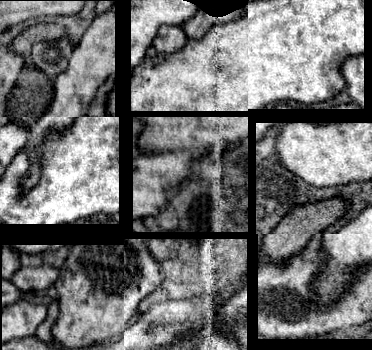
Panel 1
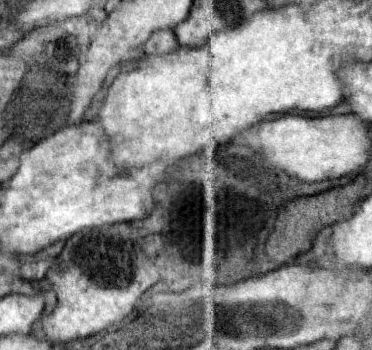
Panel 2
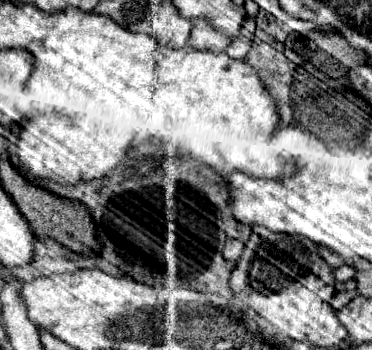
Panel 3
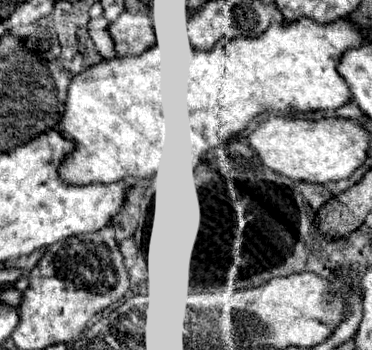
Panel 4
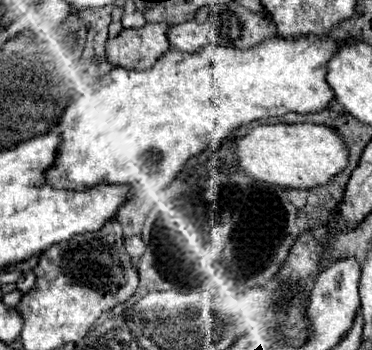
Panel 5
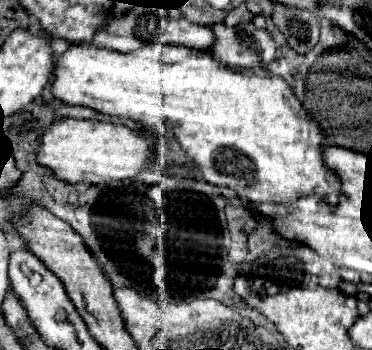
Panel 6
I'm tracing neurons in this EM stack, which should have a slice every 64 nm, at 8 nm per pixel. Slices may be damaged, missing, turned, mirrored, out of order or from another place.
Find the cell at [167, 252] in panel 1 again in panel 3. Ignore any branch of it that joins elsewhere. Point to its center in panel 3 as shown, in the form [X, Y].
[234, 247]

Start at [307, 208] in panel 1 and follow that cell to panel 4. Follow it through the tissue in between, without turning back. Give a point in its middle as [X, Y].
[344, 213]

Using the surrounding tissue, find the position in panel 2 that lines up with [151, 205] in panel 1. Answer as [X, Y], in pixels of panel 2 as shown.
[143, 207]

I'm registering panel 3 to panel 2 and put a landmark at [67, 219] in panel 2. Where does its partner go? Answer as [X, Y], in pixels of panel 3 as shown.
[312, 221]

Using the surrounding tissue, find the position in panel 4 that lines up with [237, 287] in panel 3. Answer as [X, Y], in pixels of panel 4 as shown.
[127, 285]

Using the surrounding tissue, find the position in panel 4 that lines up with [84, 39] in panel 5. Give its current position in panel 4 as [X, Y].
[61, 33]

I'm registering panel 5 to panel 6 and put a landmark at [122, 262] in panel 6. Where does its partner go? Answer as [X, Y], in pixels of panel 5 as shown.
[252, 267]

